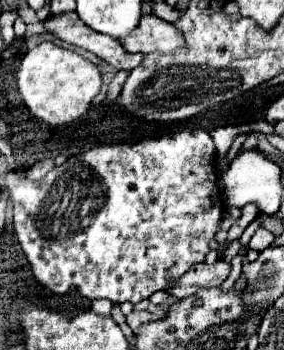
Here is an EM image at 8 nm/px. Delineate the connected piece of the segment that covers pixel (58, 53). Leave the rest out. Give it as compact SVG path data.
M52 41L36 45L20 61L18 91L30 113L52 127L70 123L76 117L80 117L90 107L90 101L100 91L100 87L102 77L98 67L94 67L88 59L84 59L76 51L58 47Z

